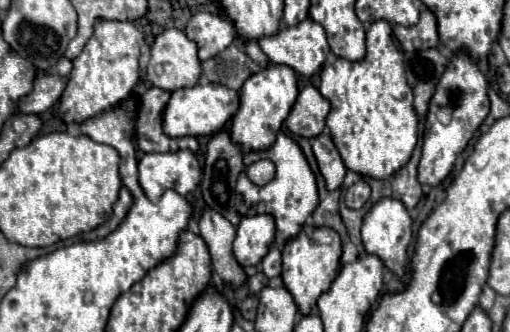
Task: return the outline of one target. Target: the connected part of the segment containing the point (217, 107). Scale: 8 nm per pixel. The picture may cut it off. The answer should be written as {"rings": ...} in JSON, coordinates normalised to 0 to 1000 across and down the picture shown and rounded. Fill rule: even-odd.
{"rings":[[[384,253],[376,265],[349,265],[337,277],[322,331],[322,398],[337,416],[349,410],[416,410],[439,392],[447,361],[467,331],[467,277],[435,253]]]}

